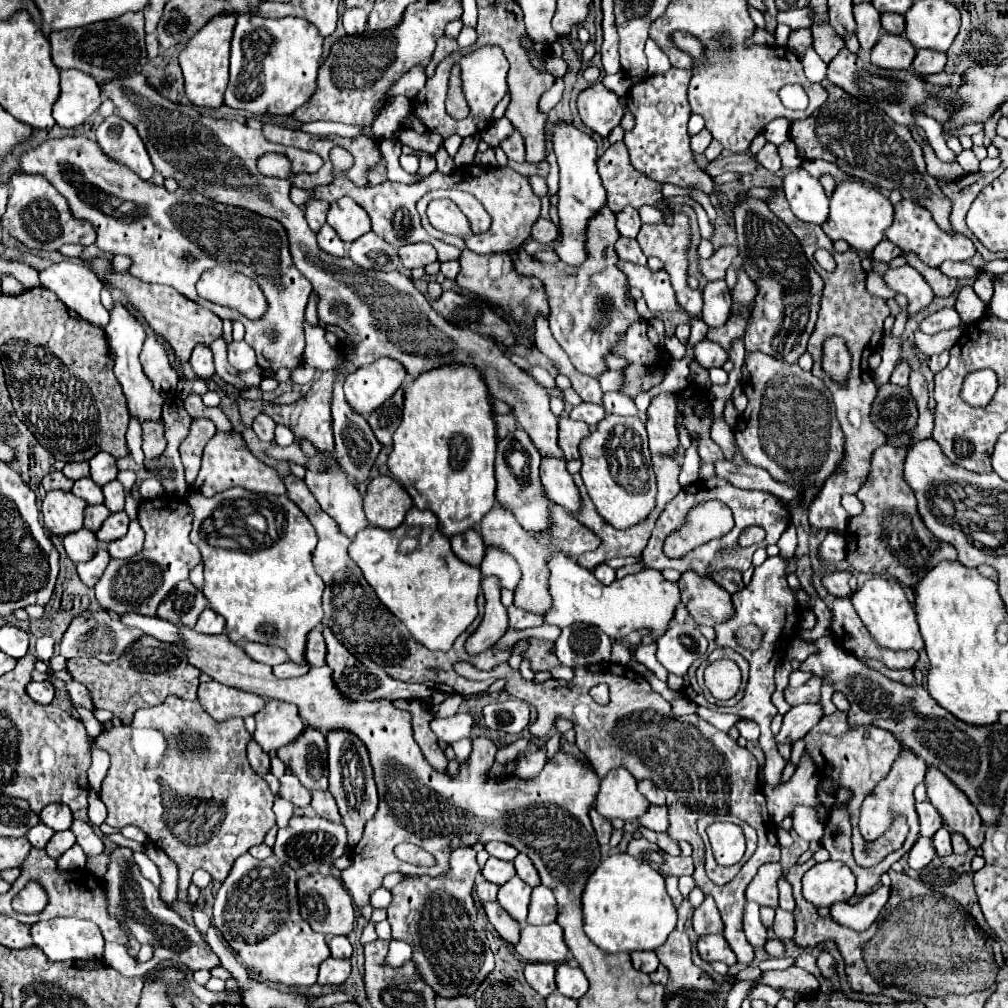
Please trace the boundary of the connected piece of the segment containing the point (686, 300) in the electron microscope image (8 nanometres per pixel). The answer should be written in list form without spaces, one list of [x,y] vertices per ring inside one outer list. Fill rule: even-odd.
[[[659,202],[655,204],[655,208],[667,218],[667,214],[673,214],[673,224],[667,224],[667,222],[659,222],[659,224],[643,224],[639,236],[637,236],[637,242],[641,246],[641,250],[645,252],[645,256],[657,256],[663,264],[665,264],[665,270],[669,272],[671,276],[671,284],[675,288],[675,294],[677,294],[677,300],[679,304],[689,312],[689,314],[701,314],[701,306],[703,306],[703,300],[701,300],[701,292],[699,290],[691,290],[689,284],[687,284],[687,266],[689,266],[689,260],[687,260],[687,250],[689,250],[689,244],[691,244],[691,226],[689,226],[689,218],[679,212],[679,210],[673,210],[671,206],[667,206],[665,202]]]

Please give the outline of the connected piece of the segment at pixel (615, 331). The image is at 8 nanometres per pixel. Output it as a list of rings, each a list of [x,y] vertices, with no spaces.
[[[605,206],[589,226],[587,232],[587,248],[589,258],[577,268],[561,264],[559,268],[551,268],[551,264],[539,262],[531,258],[521,246],[509,252],[513,266],[523,276],[539,278],[545,286],[545,294],[549,300],[549,324],[555,340],[565,350],[573,366],[593,378],[599,378],[605,370],[605,358],[613,352],[623,332],[631,326],[631,322],[639,320],[635,310],[635,300],[629,294],[627,276],[617,268],[615,243],[620,234],[616,228],[616,216]]]

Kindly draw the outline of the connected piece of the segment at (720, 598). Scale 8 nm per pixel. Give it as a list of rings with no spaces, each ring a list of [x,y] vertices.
[[[683,572],[679,578],[679,590],[681,602],[697,624],[715,626],[733,614],[731,596],[713,580],[697,576],[697,572]]]

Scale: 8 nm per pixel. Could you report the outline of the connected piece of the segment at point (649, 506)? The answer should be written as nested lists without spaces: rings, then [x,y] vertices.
[[[605,416],[595,430],[579,444],[581,452],[581,478],[587,488],[589,498],[595,504],[597,514],[611,524],[613,528],[631,528],[639,522],[643,522],[653,510],[655,510],[655,492],[657,492],[657,480],[655,472],[651,468],[651,454],[647,448],[647,432],[645,424],[635,416]]]

